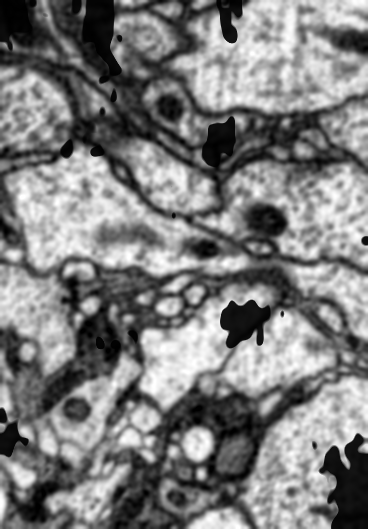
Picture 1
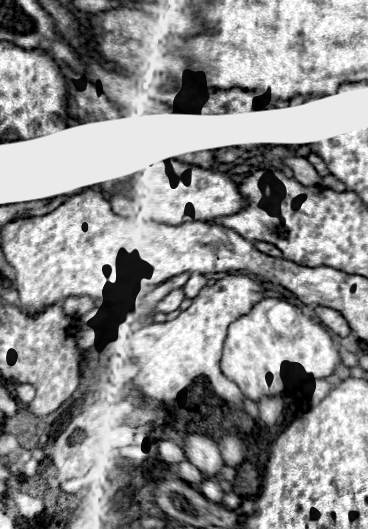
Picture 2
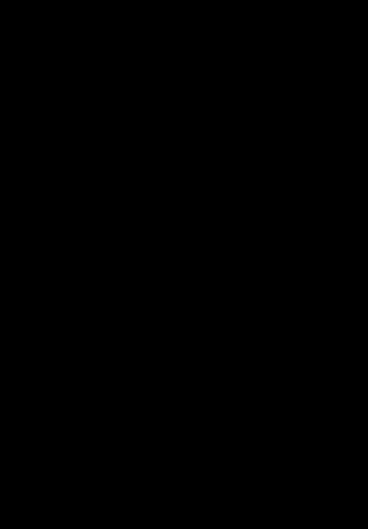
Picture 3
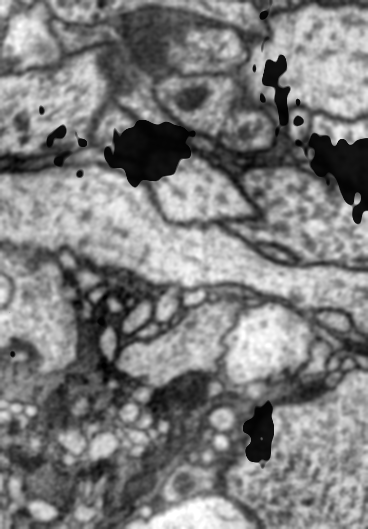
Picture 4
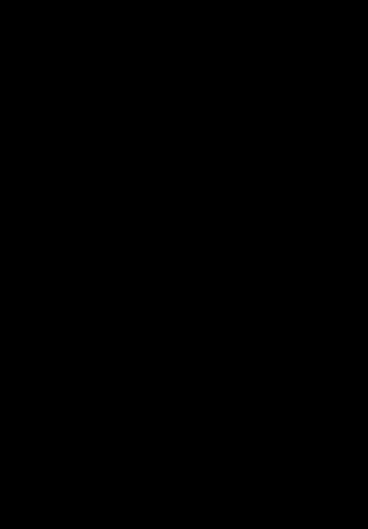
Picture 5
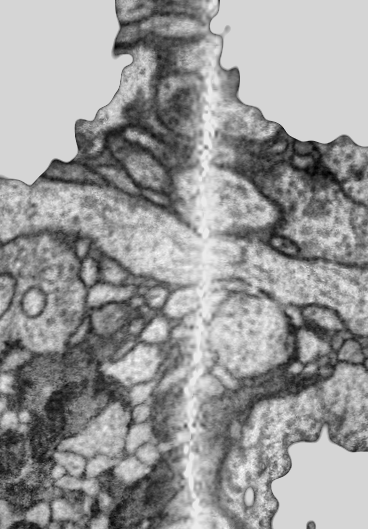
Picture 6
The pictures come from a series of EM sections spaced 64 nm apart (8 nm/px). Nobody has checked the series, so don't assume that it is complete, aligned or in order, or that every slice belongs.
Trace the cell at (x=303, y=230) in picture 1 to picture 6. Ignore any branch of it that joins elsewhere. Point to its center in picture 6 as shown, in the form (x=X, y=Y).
(x=323, y=223)

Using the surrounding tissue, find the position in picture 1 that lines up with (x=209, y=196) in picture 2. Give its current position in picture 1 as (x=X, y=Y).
(x=201, y=194)

